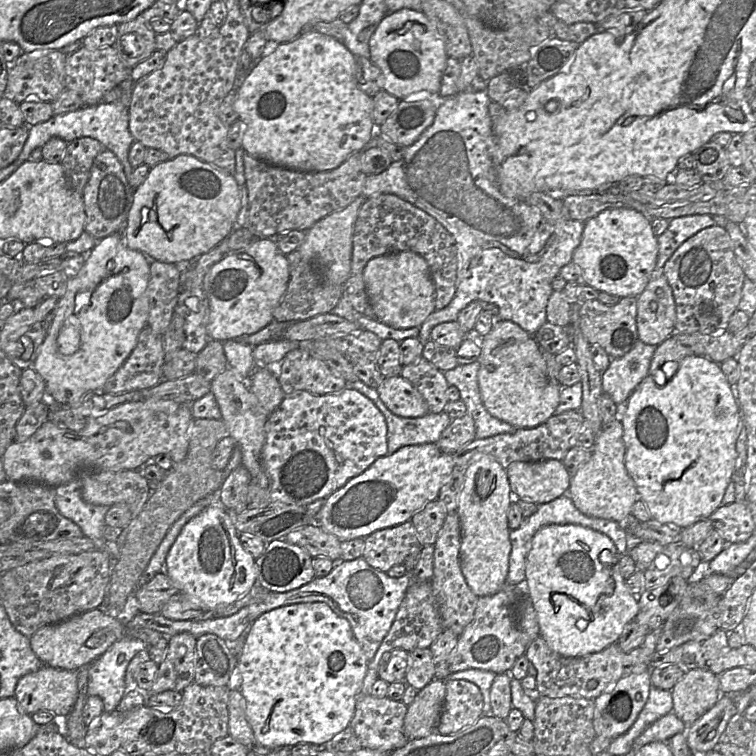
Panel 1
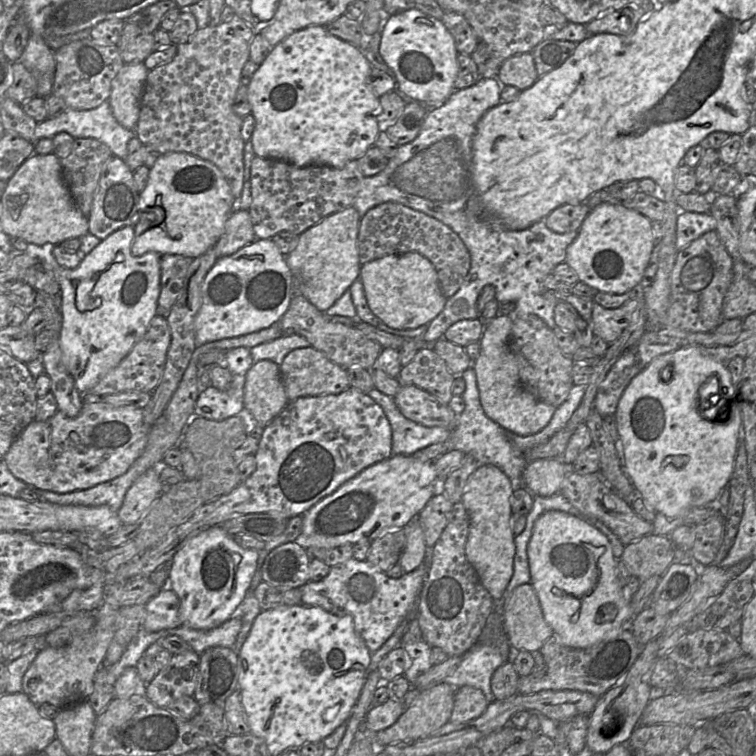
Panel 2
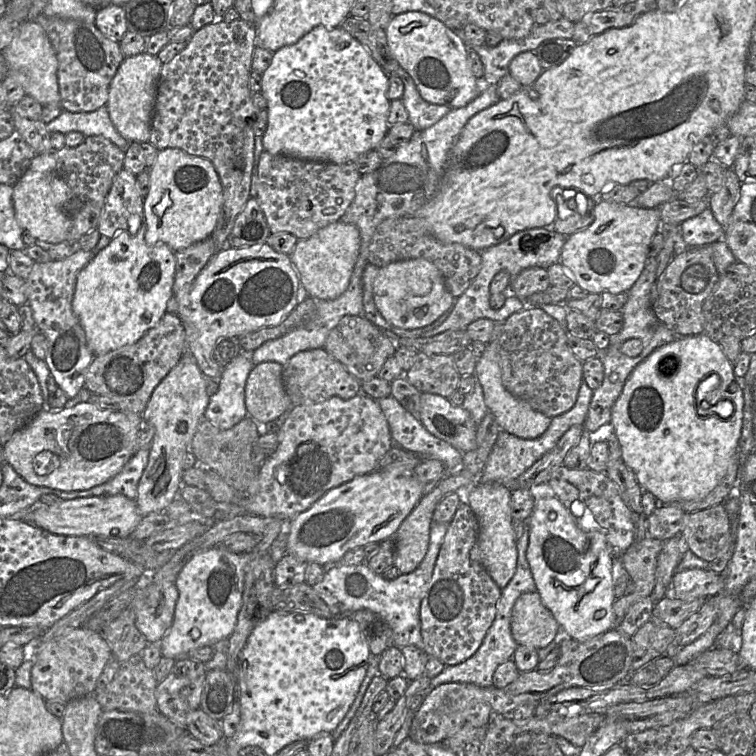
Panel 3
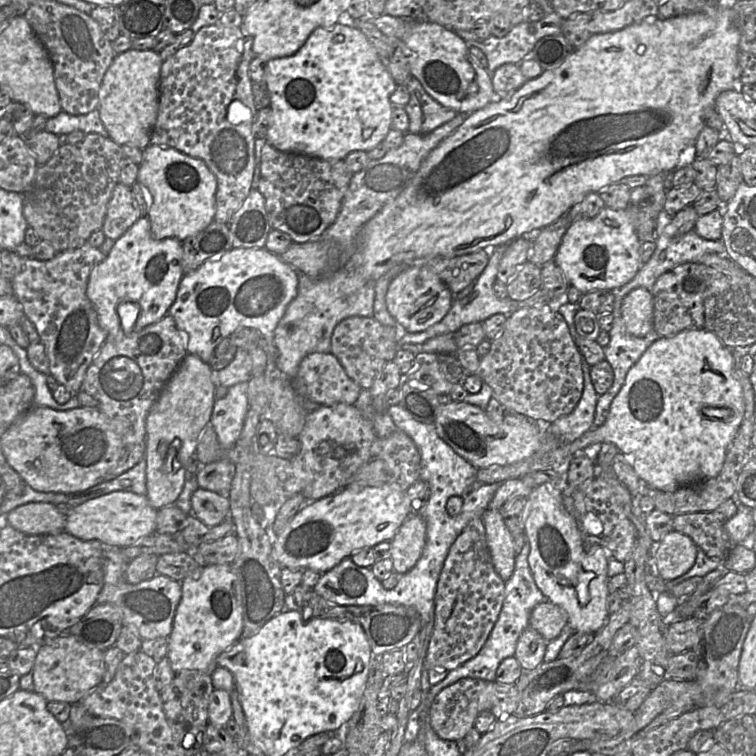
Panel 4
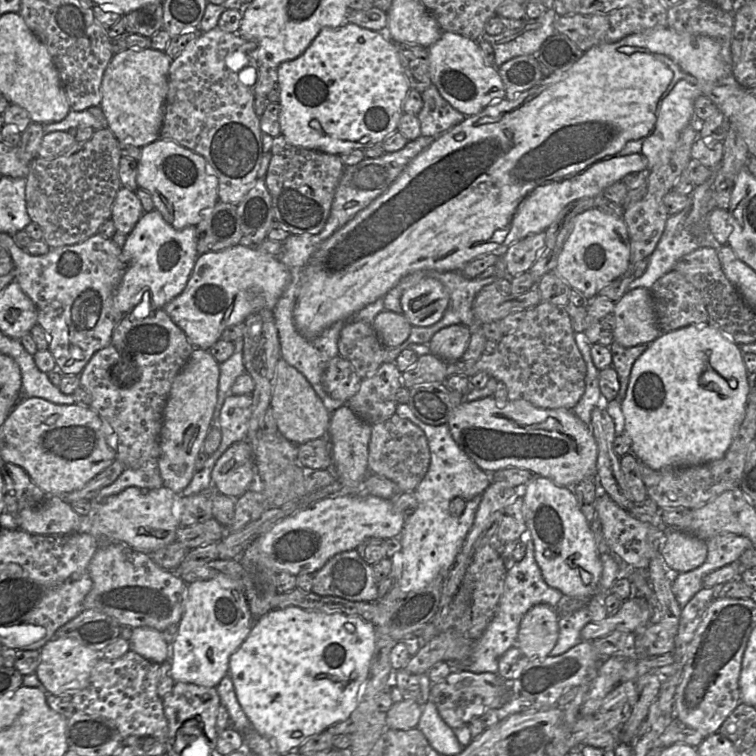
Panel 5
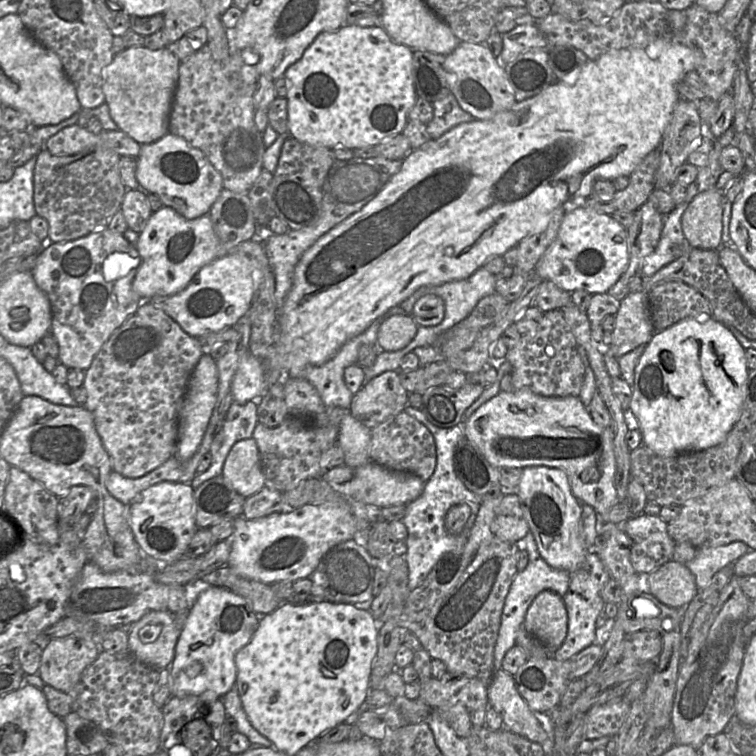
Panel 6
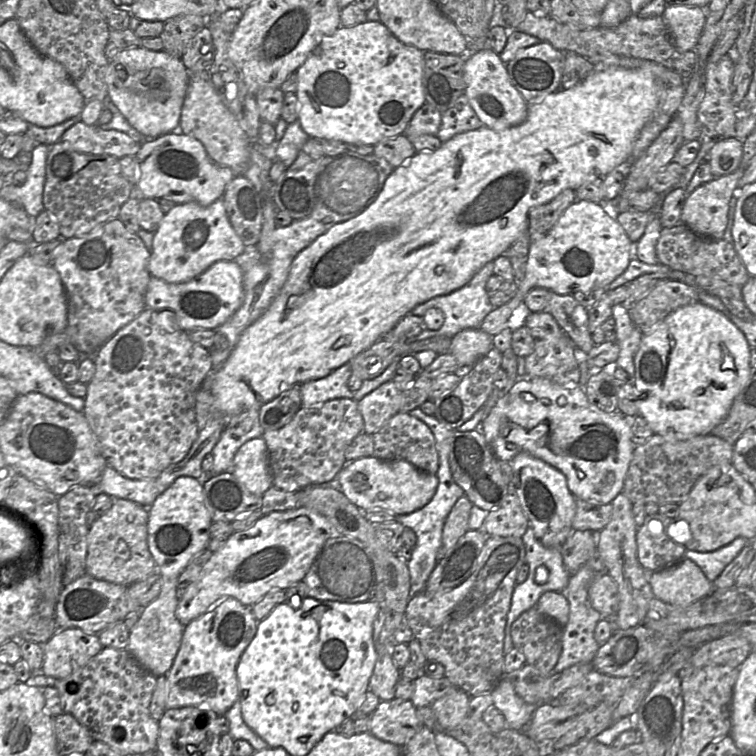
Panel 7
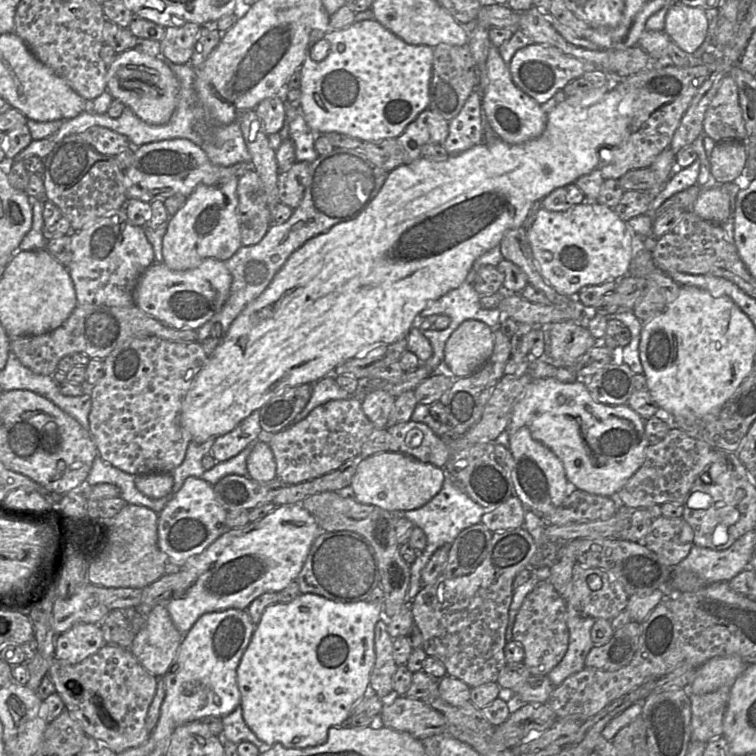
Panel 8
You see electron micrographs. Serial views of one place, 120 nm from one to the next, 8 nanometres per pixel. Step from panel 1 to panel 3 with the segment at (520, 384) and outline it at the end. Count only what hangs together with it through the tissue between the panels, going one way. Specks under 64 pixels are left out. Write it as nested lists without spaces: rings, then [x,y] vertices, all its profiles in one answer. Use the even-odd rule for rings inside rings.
[[[497,336],[491,337],[486,344],[482,356],[476,362],[474,376],[481,384],[484,402],[495,416],[501,430],[523,439],[537,438],[547,430],[551,418],[533,409],[527,402],[515,397],[504,387],[497,353]]]

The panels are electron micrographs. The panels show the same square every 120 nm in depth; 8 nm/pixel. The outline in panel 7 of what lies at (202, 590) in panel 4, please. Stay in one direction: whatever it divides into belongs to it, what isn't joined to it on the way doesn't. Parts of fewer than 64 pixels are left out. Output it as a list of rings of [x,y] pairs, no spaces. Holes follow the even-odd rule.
[[[227,597],[184,626],[178,653],[166,673],[166,710],[192,706],[224,715],[239,700],[236,668],[257,624],[249,606]]]

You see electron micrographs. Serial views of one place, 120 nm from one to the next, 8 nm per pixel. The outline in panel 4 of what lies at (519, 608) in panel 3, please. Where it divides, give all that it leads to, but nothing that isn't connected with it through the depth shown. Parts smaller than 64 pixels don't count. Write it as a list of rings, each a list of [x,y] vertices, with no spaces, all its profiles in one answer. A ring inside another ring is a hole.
[[[548,600],[537,604],[530,614],[529,626],[547,641],[556,638],[566,624],[567,613]]]

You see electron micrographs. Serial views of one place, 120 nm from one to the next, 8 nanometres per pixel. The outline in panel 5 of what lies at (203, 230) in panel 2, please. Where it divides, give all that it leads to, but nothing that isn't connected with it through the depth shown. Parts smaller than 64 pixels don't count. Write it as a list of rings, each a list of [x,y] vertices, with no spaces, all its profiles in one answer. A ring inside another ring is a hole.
[[[159,138],[141,148],[136,182],[151,195],[154,210],[176,230],[198,225],[218,202],[218,179],[206,160],[172,140]]]

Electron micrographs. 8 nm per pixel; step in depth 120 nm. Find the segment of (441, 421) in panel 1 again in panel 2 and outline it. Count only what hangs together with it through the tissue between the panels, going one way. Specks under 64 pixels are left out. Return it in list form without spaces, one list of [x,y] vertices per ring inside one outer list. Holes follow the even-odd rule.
[[[375,388],[367,395],[381,406],[389,420],[393,455],[412,455],[430,445],[446,441],[451,435],[452,429],[439,426],[426,427],[407,419],[400,412],[393,397]]]

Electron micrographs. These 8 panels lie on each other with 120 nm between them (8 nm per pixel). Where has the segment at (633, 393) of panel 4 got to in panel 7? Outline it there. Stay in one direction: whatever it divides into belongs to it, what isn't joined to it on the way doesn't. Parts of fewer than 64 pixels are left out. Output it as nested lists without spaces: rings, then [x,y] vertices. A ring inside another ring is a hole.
[[[701,302],[678,308],[656,326],[652,326],[648,331],[645,331],[635,355],[634,363],[634,384],[638,390],[638,398],[635,403],[638,407],[639,415],[643,416],[655,434],[678,440],[686,440],[697,435],[710,434],[727,417],[734,399],[745,387],[751,372],[750,346],[743,332],[724,314]]]

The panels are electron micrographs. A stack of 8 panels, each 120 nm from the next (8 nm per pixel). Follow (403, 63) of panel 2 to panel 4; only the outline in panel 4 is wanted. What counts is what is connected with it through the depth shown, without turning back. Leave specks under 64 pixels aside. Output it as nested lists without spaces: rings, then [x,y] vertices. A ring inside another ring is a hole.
[[[383,14],[370,18],[385,35],[402,40],[411,50],[411,75],[442,106],[460,114],[471,114],[490,104],[495,98],[491,75],[470,53],[470,47],[455,31],[437,23],[409,17]]]

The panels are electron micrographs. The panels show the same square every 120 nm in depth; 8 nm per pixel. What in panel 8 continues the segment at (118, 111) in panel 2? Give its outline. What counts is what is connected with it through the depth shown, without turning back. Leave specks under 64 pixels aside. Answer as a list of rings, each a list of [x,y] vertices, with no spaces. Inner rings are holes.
[[[128,49],[117,53],[108,66],[107,90],[113,99],[129,107],[144,122],[163,125],[170,120],[177,106],[179,81],[162,57]]]

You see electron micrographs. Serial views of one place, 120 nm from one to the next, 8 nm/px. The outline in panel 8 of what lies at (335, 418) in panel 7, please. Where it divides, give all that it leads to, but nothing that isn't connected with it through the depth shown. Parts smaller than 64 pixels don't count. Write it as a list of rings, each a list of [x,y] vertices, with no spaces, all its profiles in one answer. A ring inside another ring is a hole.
[[[359,397],[331,400],[317,406],[303,420],[291,423],[272,435],[269,446],[276,462],[276,478],[287,484],[298,484],[338,469],[344,462],[360,454],[363,444],[374,429],[374,425],[363,412]]]

